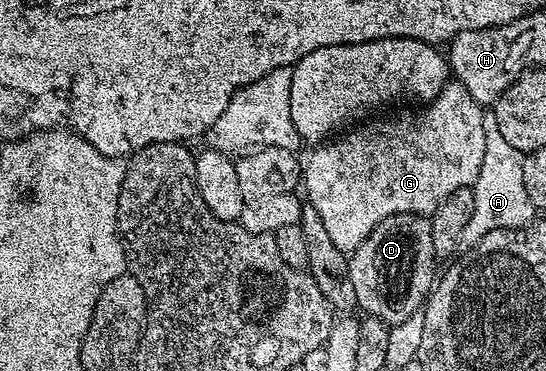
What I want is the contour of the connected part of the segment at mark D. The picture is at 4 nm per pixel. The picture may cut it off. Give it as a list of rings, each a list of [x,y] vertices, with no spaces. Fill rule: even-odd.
[[[396,214],[389,216],[387,220],[380,221],[360,242],[355,252],[349,253],[350,277],[352,278],[352,290],[356,290],[356,305],[367,316],[375,316],[383,320],[385,324],[399,324],[404,318],[412,318],[426,303],[436,283],[436,271],[434,272],[434,247],[432,246],[432,226],[426,216],[416,214]]]

